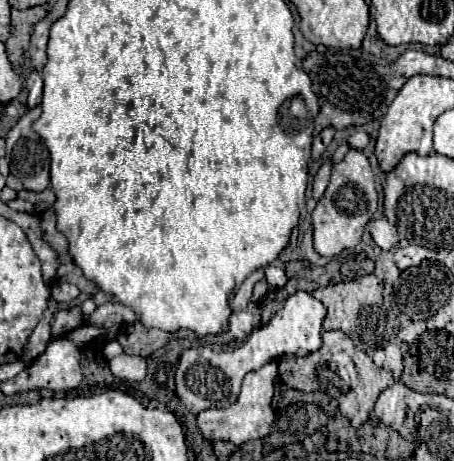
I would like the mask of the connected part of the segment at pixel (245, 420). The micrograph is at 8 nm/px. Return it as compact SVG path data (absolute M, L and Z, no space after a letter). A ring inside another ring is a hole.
M271 361L263 365L257 371L251 371L243 379L241 393L237 401L227 409L207 409L197 415L197 425L205 439L209 441L229 441L233 445L243 445L251 439L261 439L269 433L271 423L275 419L271 409L271 397L273 397L273 381L277 377L277 363Z

